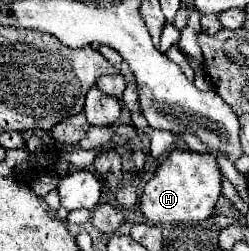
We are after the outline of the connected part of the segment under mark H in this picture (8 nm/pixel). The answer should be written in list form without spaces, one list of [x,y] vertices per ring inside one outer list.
[[[173,149],[163,165],[157,167],[155,175],[147,181],[141,197],[141,211],[149,223],[195,223],[203,221],[213,213],[213,207],[221,195],[221,169],[213,155]]]

